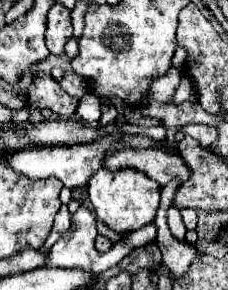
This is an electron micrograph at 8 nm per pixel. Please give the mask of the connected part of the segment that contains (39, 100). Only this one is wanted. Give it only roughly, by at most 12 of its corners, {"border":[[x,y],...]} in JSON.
{"border":[[43,72],[29,88],[27,100],[69,118],[79,104]]}

